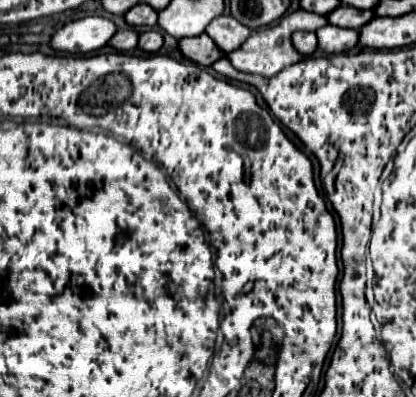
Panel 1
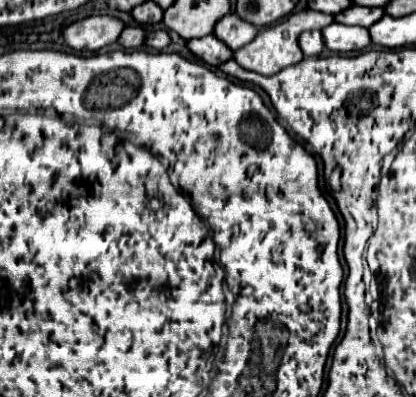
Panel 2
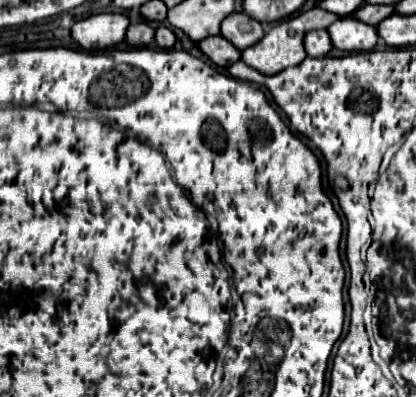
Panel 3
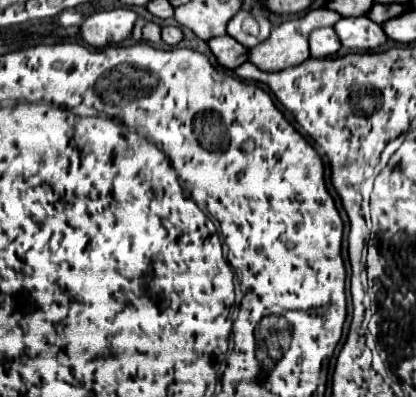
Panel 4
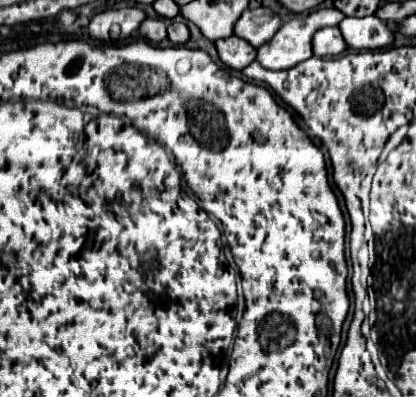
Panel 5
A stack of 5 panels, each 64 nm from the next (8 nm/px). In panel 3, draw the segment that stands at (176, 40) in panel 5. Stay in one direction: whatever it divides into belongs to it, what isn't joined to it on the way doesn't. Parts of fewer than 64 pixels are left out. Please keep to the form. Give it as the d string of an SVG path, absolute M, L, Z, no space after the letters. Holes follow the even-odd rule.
M158 26L156 28L156 36L154 36L154 40L156 40L156 44L160 46L160 48L172 48L172 44L174 44L174 34L172 34L172 30L170 28L166 28L166 26Z

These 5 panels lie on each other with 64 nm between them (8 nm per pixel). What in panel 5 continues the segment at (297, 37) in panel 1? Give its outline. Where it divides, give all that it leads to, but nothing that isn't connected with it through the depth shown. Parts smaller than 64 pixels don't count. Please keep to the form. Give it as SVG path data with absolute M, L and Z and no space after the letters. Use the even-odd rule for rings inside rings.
M322 28L312 38L312 50L314 50L314 56L318 58L336 56L346 50L346 42L338 28Z

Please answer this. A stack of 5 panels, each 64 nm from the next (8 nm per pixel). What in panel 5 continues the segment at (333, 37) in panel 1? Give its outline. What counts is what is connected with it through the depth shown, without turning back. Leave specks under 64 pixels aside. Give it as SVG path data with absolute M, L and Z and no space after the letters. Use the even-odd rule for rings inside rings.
M376 16L366 18L344 18L338 24L346 44L354 50L378 50L390 46L394 32L388 24L380 22Z

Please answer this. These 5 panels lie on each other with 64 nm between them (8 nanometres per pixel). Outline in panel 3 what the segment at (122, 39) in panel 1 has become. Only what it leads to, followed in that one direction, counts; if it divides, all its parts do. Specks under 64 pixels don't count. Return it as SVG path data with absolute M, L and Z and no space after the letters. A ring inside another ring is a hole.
M146 22L140 24L132 24L126 32L126 44L130 46L148 46L154 42L154 28L148 26Z

